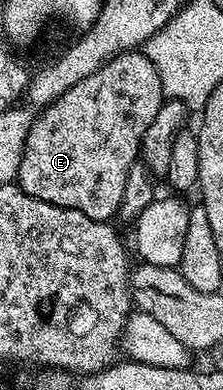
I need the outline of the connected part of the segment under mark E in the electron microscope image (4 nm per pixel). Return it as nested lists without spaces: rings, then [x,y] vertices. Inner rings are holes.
[[[144,51],[124,52],[111,58],[102,68],[95,70],[95,74],[87,74],[87,78],[75,82],[71,90],[34,115],[23,146],[16,183],[27,194],[43,202],[79,210],[92,220],[112,221],[112,216],[116,217],[121,210],[127,174],[131,174],[131,166],[138,163],[143,134],[147,134],[147,126],[151,126],[165,101],[159,70],[155,70],[151,58],[147,58]]]

